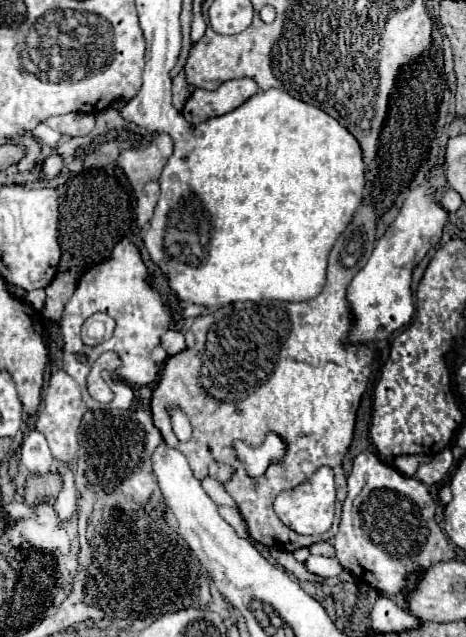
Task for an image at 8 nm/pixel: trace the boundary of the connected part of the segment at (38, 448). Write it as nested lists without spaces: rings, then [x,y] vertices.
[[[38,429],[30,431],[22,443],[22,465],[30,473],[48,473],[52,467],[52,461],[54,457],[50,453],[46,437]]]

